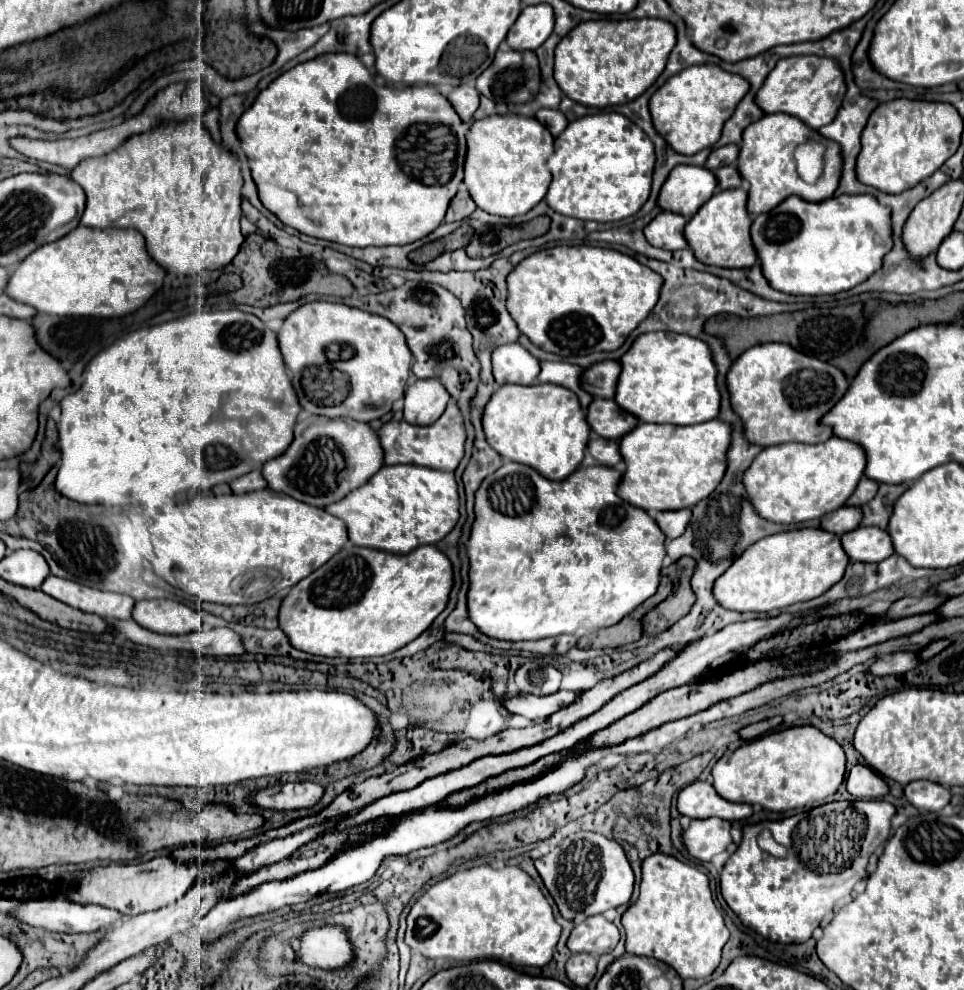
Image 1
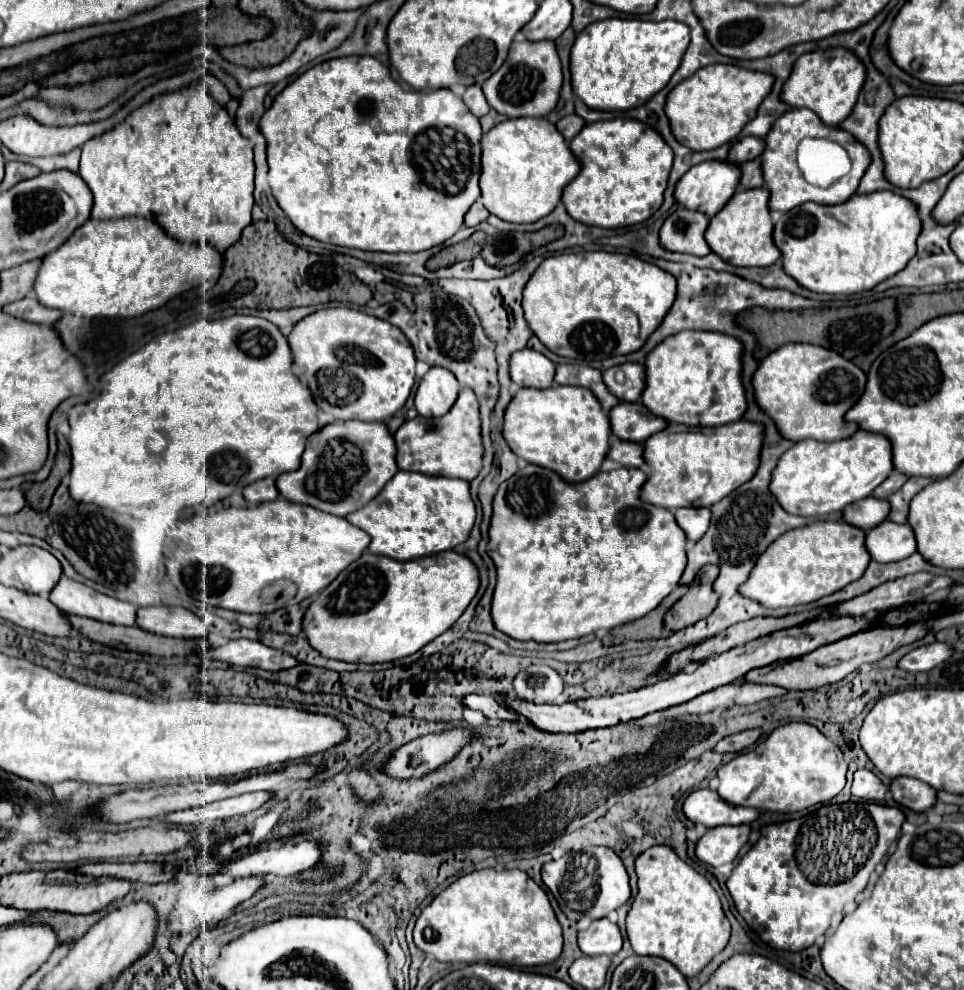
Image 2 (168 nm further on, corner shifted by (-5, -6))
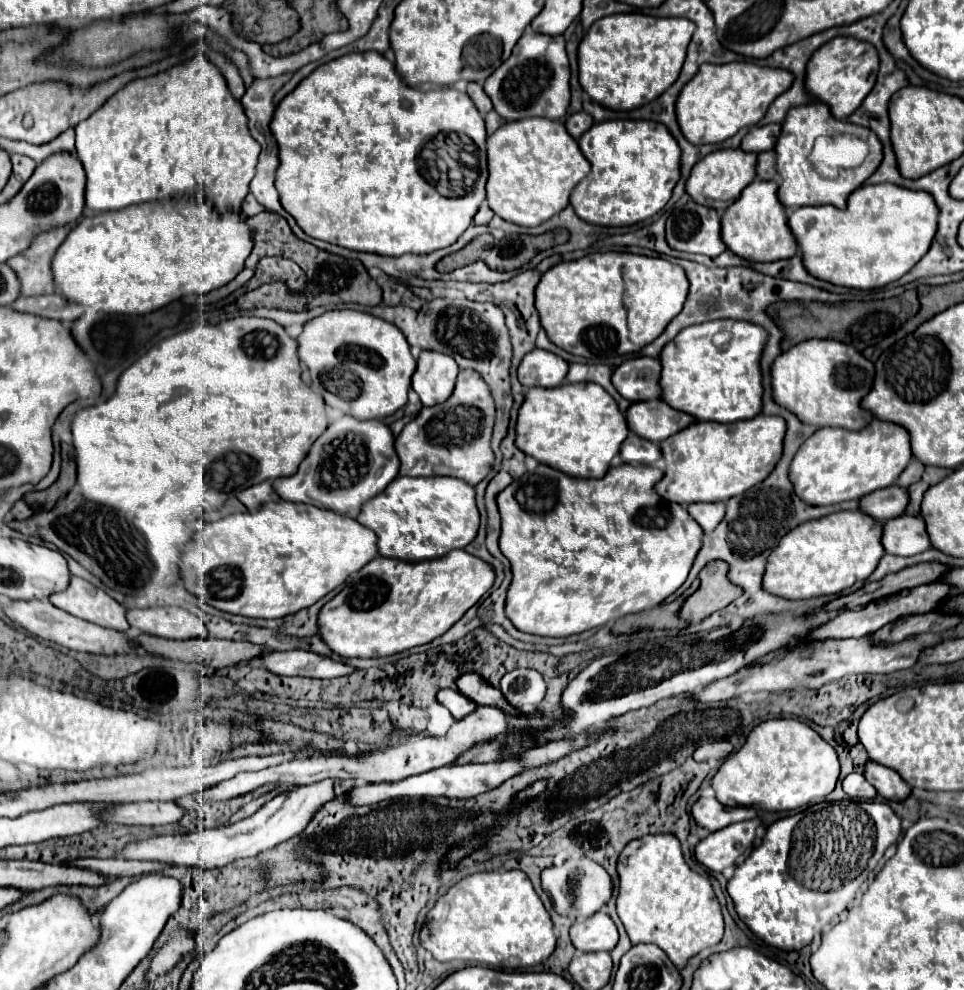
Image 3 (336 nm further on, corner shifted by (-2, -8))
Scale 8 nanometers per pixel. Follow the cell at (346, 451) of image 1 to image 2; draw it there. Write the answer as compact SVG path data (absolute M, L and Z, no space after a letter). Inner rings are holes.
M337 421L325 425L307 439L301 467L277 477L279 495L293 503L345 517L367 505L399 471L395 451L395 439L385 423Z

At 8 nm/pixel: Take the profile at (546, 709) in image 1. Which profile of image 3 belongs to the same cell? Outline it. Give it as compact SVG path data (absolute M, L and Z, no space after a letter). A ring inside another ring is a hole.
M440 691L438 693L438 701L450 709L450 713L454 715L454 719L464 719L466 715L470 715L478 705L472 699L466 699L460 691Z

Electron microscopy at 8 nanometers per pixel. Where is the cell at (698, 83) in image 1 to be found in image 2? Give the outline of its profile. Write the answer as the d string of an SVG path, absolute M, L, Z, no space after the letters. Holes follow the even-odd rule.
M715 63L699 69L693 77L681 81L667 97L665 113L671 121L671 131L681 145L693 151L711 151L733 141L743 125L757 115L757 105L769 95L773 75L743 69L737 65Z

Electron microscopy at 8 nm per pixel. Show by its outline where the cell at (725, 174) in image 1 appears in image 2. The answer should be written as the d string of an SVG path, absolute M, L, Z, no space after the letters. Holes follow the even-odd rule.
M753 159L753 161L745 161L741 165L741 185L739 189L753 189L753 187L763 187L763 177L761 177L761 163L759 159Z

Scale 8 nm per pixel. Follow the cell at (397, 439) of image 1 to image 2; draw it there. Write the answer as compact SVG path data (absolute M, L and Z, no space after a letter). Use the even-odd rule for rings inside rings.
M463 387L451 411L441 417L415 417L403 423L395 433L397 465L401 471L419 471L425 475L445 475L471 481L479 475L483 463L481 415L473 389Z

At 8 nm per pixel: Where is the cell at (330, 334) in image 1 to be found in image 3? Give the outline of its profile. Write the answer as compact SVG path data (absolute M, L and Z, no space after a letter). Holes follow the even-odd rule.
M338 309L310 319L296 341L298 341L298 357L302 363L308 365L310 371L310 379L312 379L310 387L324 397L328 407L342 409L346 415L366 421L366 419L388 417L406 405L410 377L416 369L416 361L410 353L410 345L406 343L398 327L362 311Z

